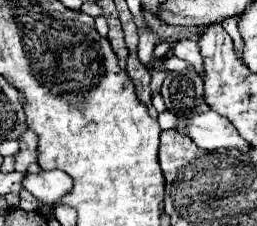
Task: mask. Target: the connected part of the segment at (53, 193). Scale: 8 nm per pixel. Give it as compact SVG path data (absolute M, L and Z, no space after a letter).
M50 170L40 174L26 174L22 184L40 204L60 204L60 200L72 190L72 178L62 170Z

